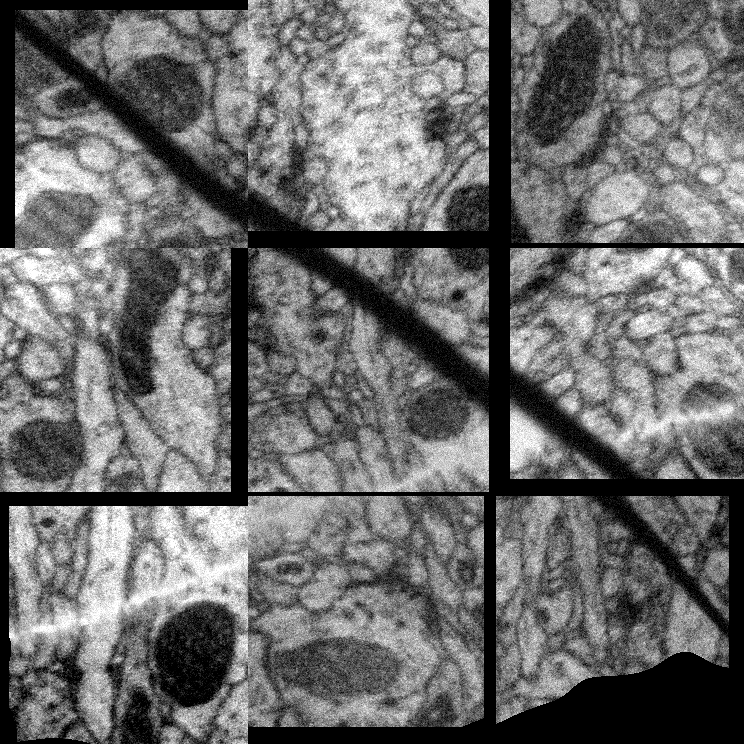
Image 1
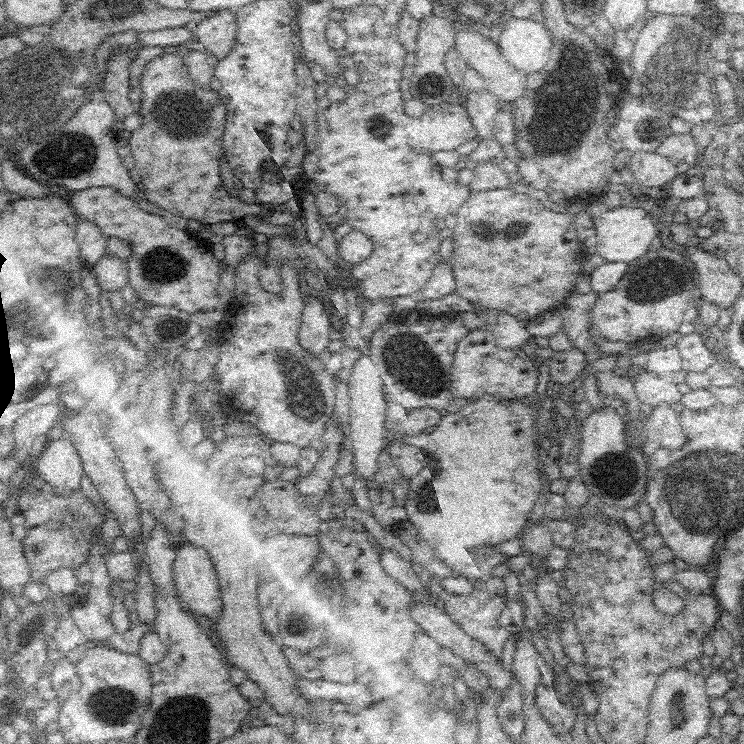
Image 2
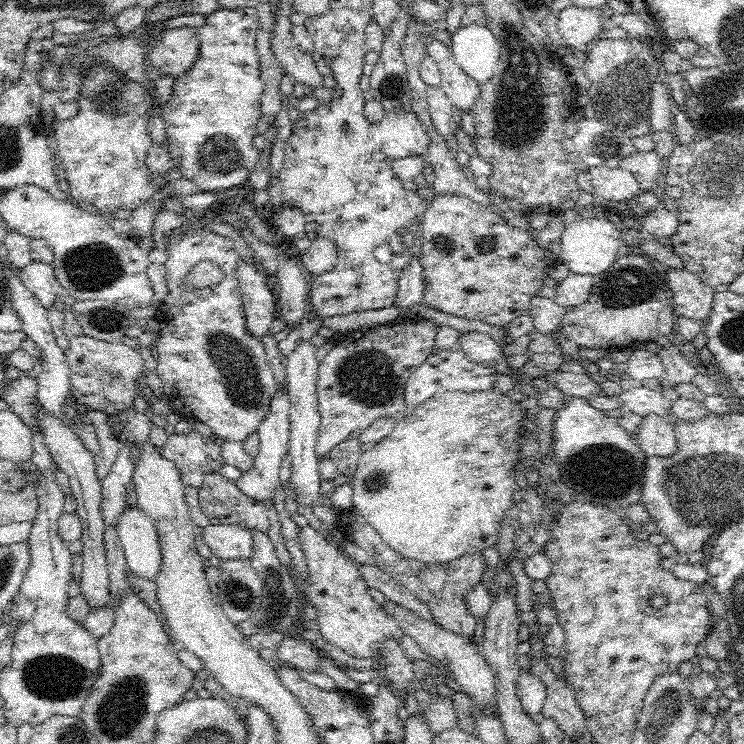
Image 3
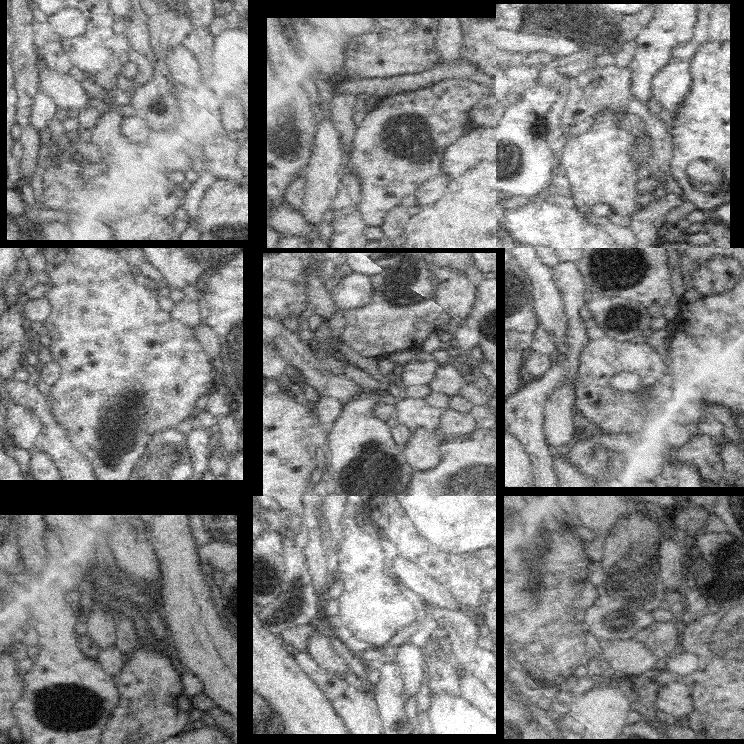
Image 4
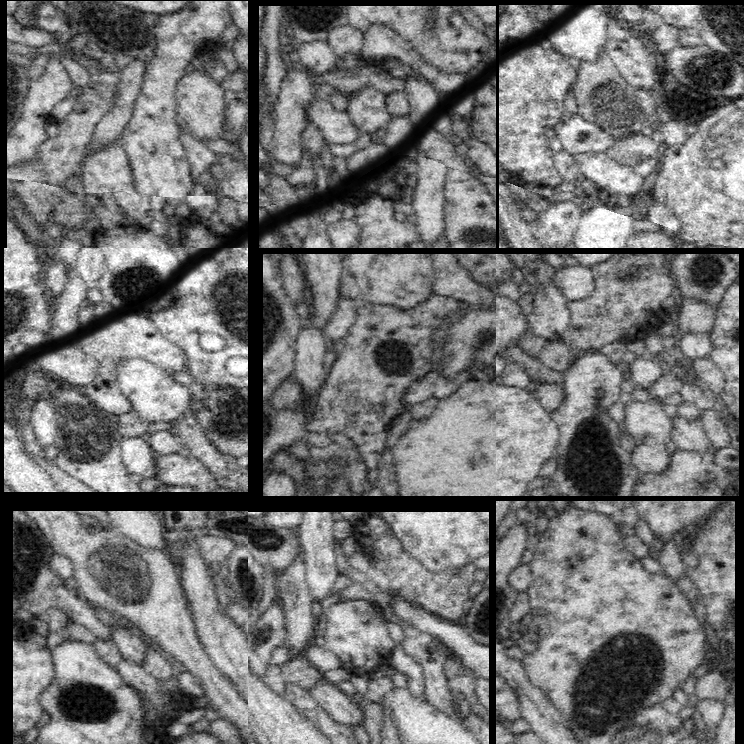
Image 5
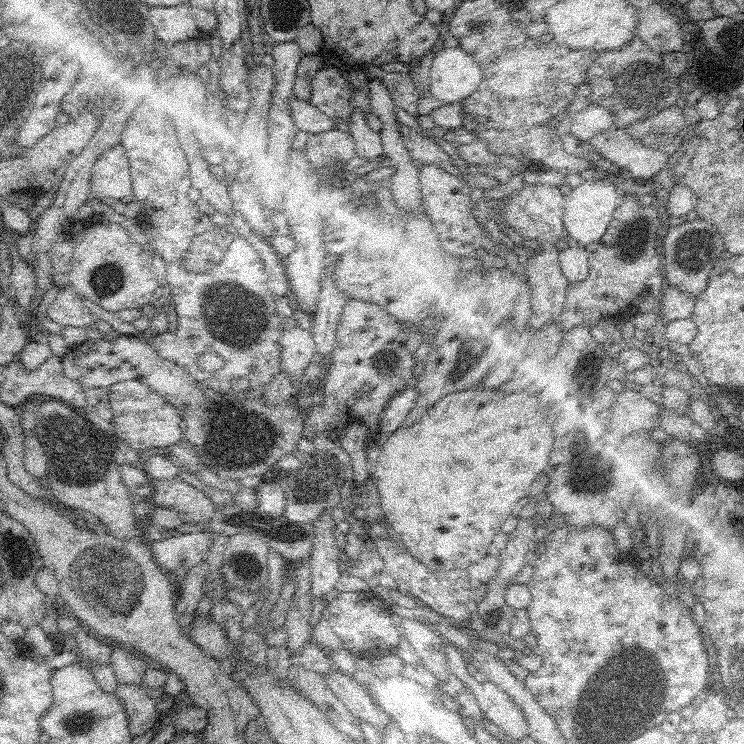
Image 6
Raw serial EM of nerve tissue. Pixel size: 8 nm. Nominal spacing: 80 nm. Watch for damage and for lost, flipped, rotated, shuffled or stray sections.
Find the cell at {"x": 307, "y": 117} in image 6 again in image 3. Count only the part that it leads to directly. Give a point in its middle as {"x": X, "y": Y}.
{"x": 304, "y": 71}

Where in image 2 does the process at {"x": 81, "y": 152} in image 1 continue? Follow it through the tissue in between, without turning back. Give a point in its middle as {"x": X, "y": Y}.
{"x": 93, "y": 246}

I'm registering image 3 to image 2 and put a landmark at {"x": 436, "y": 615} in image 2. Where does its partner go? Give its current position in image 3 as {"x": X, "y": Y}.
{"x": 399, "y": 605}

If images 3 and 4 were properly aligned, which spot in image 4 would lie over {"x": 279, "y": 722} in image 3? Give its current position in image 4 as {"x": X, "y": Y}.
{"x": 296, "y": 713}

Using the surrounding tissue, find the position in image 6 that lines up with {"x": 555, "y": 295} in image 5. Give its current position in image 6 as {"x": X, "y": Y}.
{"x": 553, "y": 277}

